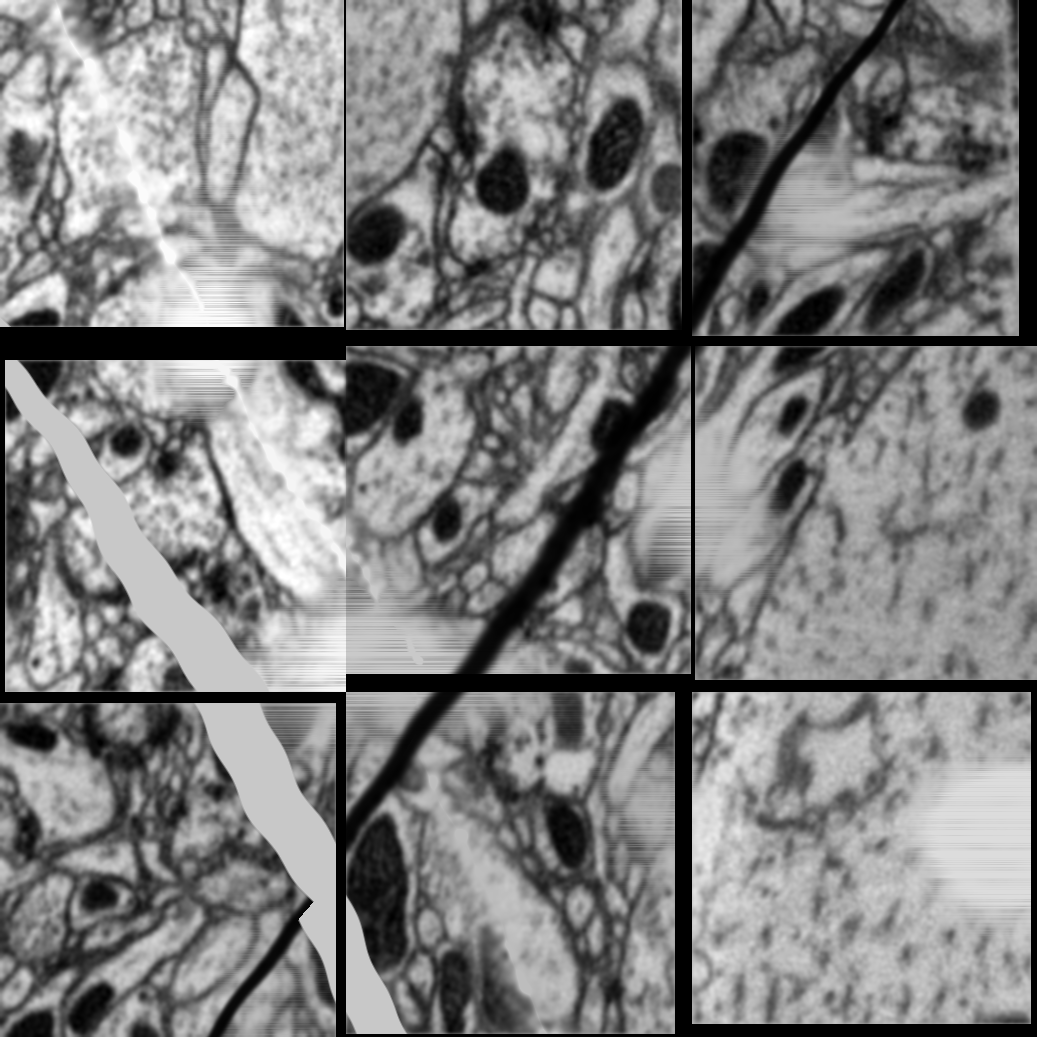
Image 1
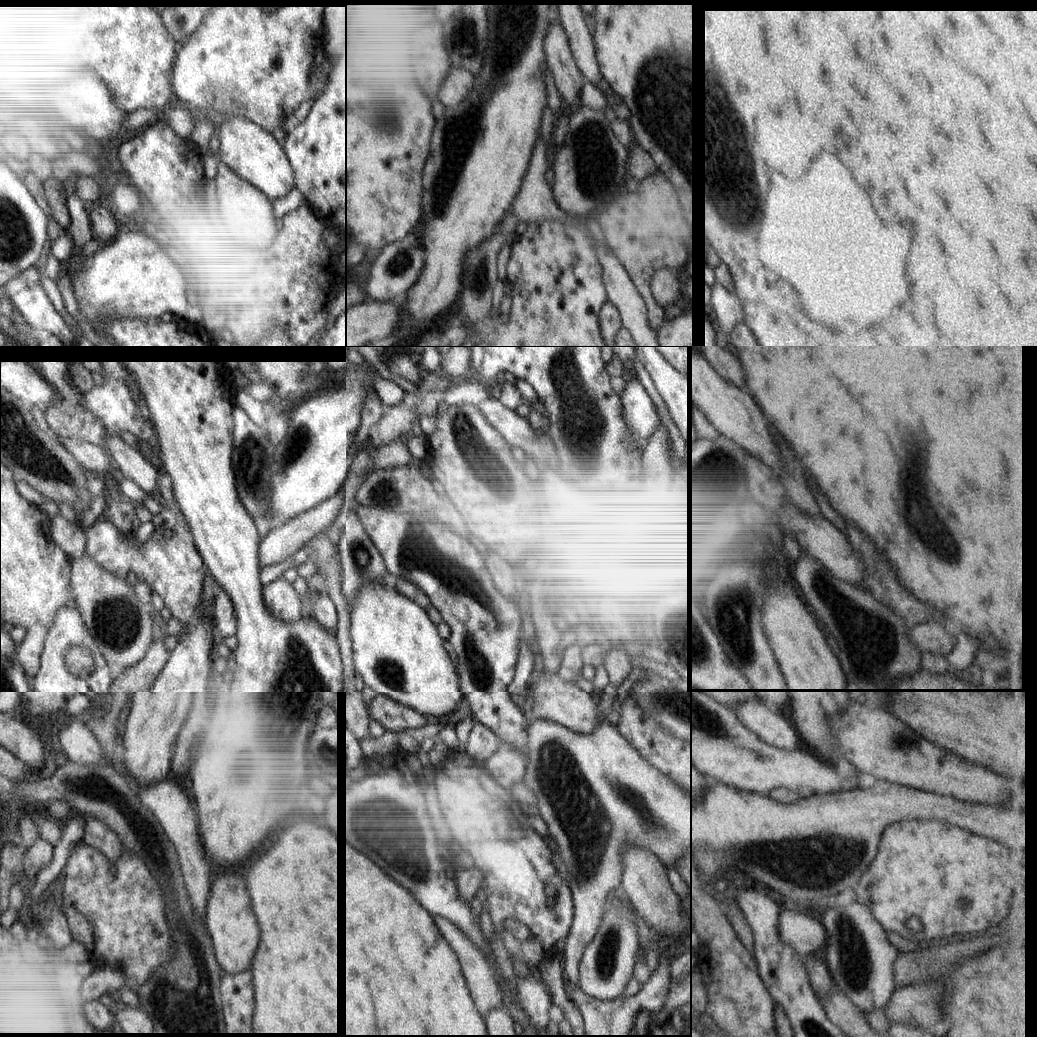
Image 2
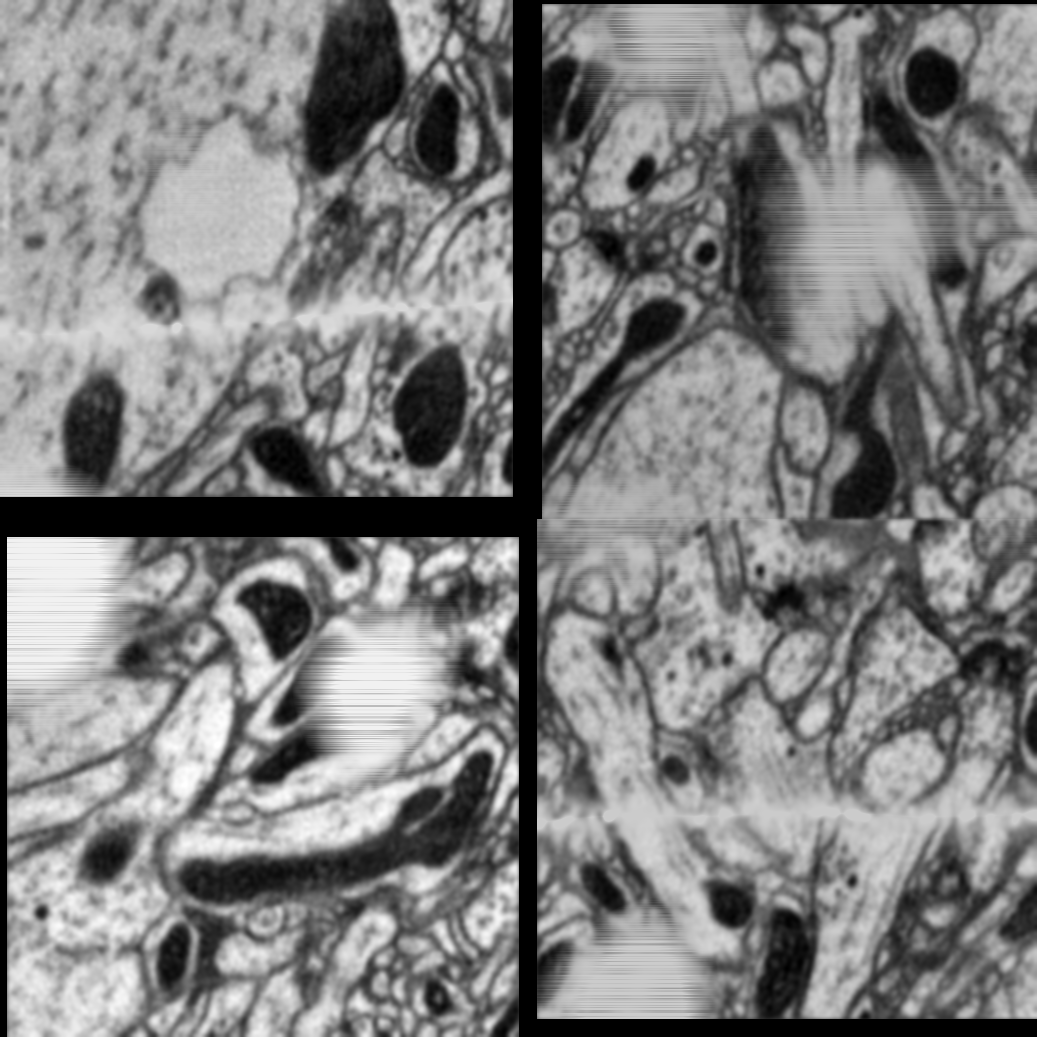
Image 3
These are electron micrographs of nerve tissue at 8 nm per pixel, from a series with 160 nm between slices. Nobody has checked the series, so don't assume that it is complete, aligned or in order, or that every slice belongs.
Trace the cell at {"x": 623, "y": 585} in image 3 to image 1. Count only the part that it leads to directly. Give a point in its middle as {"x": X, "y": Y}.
{"x": 422, "y": 975}

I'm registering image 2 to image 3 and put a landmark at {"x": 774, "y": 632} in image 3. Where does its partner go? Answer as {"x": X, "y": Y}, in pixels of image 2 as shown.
{"x": 288, "y": 138}

